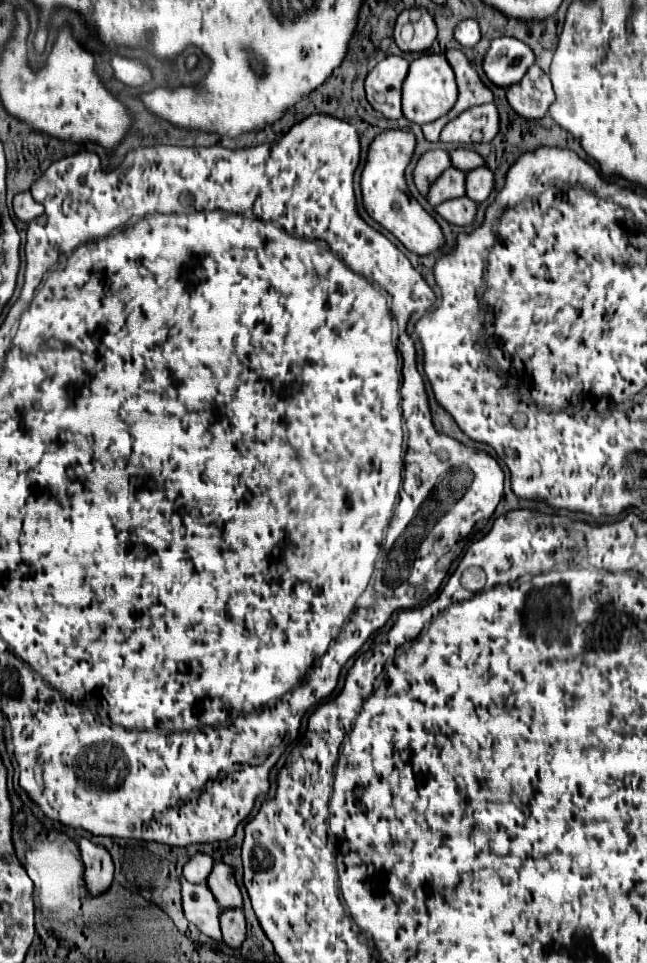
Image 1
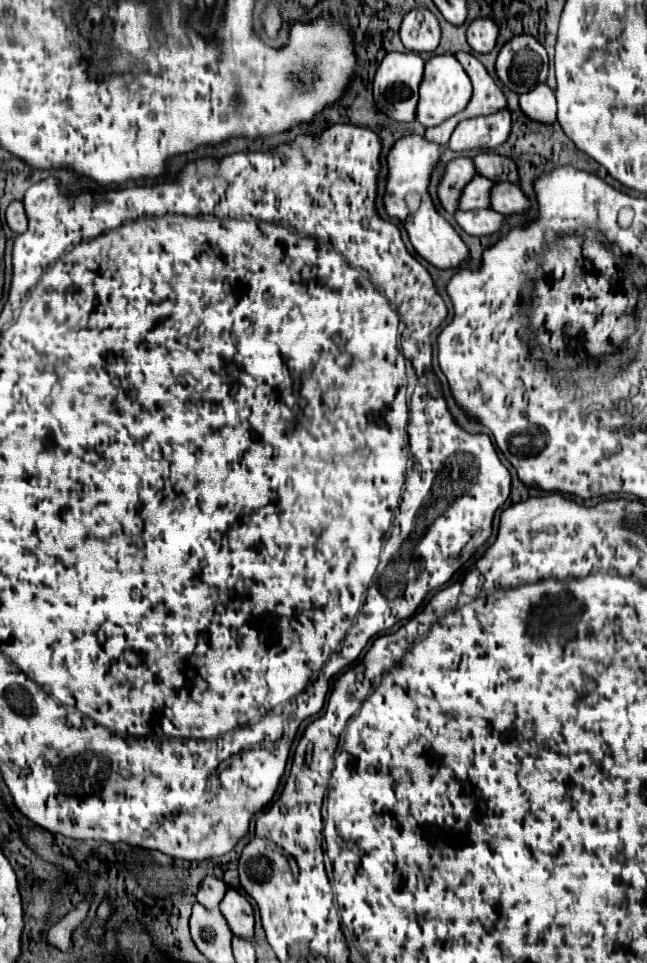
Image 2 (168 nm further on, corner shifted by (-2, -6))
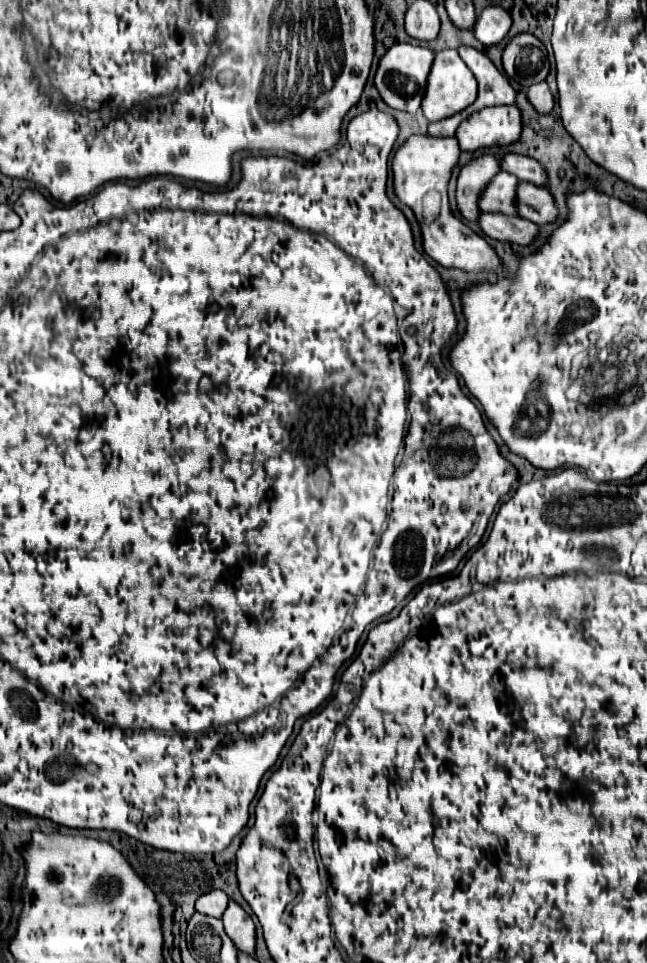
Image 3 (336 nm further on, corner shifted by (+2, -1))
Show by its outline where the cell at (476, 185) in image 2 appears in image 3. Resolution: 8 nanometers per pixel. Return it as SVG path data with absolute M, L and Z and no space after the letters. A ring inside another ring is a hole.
M499 172L481 194L479 206L483 212L519 216L517 212L517 184L519 180L509 172Z

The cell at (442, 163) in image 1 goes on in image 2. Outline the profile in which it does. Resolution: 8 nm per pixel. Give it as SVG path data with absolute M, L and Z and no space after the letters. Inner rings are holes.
M457 157L447 163L443 177L437 185L439 201L447 213L453 215L457 211L457 201L459 201L461 189L471 181L473 175L475 175L475 167L469 157Z

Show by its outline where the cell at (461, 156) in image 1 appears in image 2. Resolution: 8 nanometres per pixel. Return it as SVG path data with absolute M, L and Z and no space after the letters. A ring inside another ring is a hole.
M481 153L473 159L473 163L477 169L477 175L489 177L491 181L509 181L509 183L519 181L517 167L507 157L501 157L495 153Z

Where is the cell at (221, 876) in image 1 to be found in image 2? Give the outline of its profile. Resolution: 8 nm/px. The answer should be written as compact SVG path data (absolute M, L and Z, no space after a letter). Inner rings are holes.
M227 887L219 909L227 919L233 935L253 939L253 907L235 887Z

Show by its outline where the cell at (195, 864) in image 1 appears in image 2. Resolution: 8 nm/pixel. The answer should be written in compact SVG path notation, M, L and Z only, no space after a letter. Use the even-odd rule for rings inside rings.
M207 875L203 877L203 881L199 883L199 891L197 891L197 901L201 905L205 905L207 909L217 909L221 897L225 895L227 885L223 883L223 879L215 877L215 875Z

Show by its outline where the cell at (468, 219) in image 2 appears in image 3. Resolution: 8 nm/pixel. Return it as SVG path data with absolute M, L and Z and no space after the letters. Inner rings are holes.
M485 214L479 220L479 226L489 238L513 242L519 246L529 246L539 236L539 226L519 218L519 216L505 216L505 214Z

